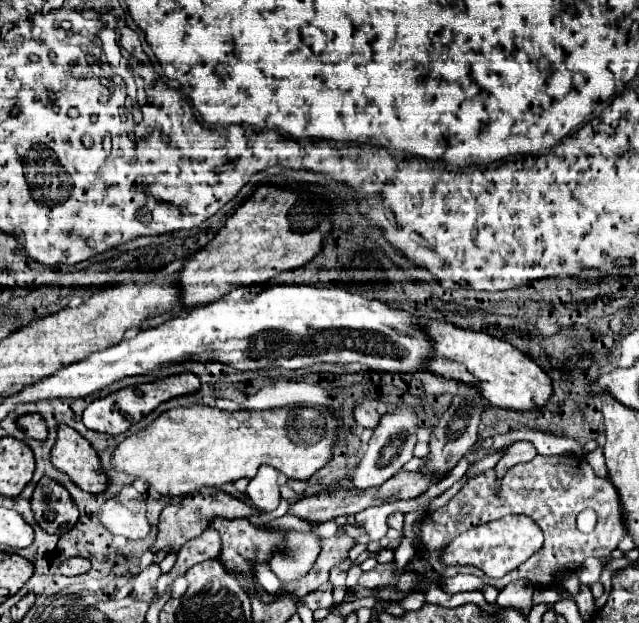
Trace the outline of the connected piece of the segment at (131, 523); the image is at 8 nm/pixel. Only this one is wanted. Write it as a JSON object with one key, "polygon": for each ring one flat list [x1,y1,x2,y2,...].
{"polygon":[[132,484,102,502,102,508,98,508,98,520,108,532,126,536,128,540,144,538,150,532,144,496]]}

